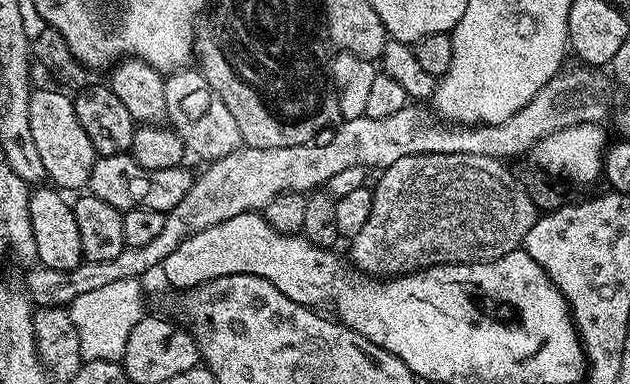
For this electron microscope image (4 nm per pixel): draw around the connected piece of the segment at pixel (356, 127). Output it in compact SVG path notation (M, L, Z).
M584 64L569 69L562 69L535 92L526 106L520 106L515 116L499 124L442 124L435 120L434 111L428 105L406 104L399 112L383 116L383 120L363 117L338 121L320 140L295 144L291 148L241 147L208 163L205 170L194 177L191 188L165 215L162 231L150 243L140 248L125 247L112 260L84 261L67 271L35 266L24 282L30 301L37 306L66 307L92 289L103 288L117 280L140 279L145 272L160 267L167 256L191 235L234 216L264 211L265 206L280 194L316 191L328 184L331 176L346 168L384 168L395 164L395 160L403 160L403 156L416 154L466 154L510 160L520 154L528 155L537 143L551 136L551 132L584 122L604 123L609 114L610 79L605 79L600 69Z

